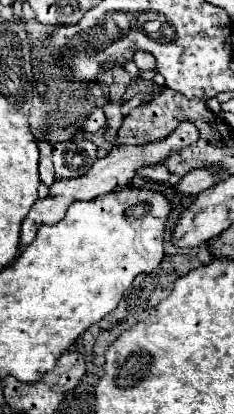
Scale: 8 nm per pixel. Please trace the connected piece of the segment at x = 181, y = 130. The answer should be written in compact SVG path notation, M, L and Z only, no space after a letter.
M181 122L165 140L157 140L157 142L151 142L151 144L141 144L141 146L113 146L113 150L97 160L87 174L83 174L81 178L73 178L73 180L57 180L53 186L51 186L51 192L47 198L43 200L37 200L35 206L31 208L31 212L27 214L27 218L23 220L23 226L21 226L21 248L25 248L29 242L33 242L35 238L35 230L41 226L41 224L55 224L57 220L61 220L67 212L67 208L77 202L77 200L93 200L101 194L107 194L107 192L113 192L121 186L127 186L135 172L139 168L145 168L145 166L155 166L155 164L163 164L171 152L177 152L177 150L183 150L187 146L191 146L193 142L197 142L199 138L199 130L191 124L191 122Z

